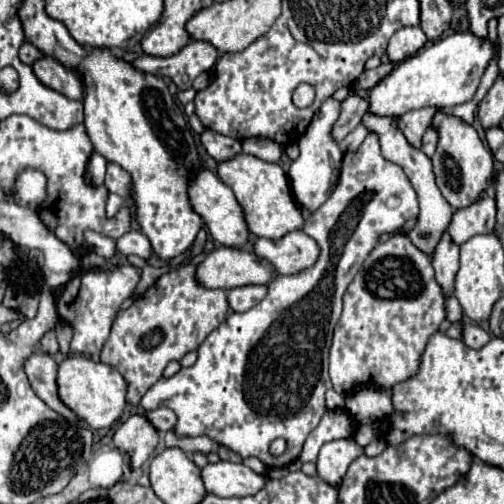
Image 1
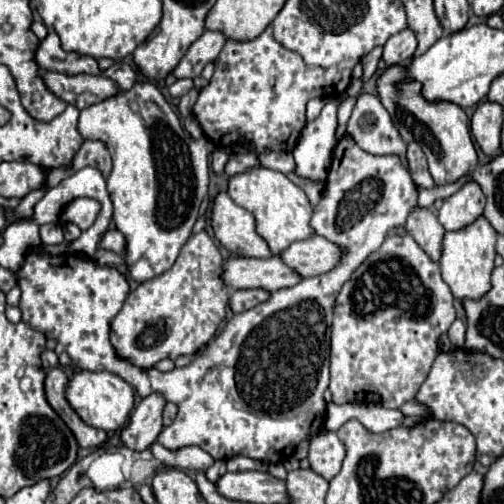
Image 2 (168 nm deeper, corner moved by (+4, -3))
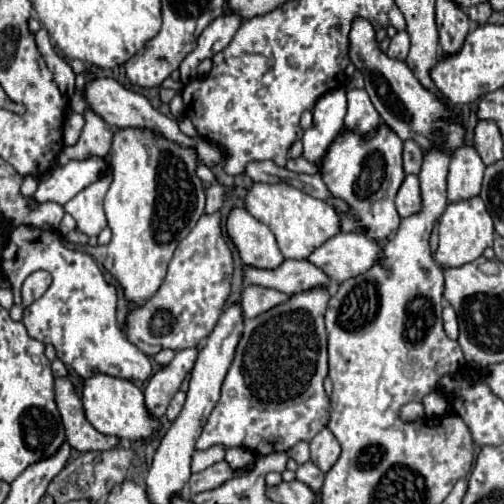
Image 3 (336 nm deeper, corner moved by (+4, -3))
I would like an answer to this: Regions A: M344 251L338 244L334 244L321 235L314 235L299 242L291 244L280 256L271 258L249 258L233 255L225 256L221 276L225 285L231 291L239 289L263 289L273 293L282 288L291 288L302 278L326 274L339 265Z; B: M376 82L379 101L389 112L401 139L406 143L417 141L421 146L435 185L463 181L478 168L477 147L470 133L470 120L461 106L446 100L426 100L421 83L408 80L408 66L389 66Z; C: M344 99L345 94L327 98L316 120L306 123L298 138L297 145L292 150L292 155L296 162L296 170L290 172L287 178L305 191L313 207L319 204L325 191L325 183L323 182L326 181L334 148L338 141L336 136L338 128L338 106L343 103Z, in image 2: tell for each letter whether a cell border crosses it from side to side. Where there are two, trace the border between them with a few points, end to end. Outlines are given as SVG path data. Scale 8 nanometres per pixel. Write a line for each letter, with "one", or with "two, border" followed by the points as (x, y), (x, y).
A: two, border (279, 257), (291, 267), (302, 277)
B: one
C: two, border (294, 172), (304, 178), (322, 182)

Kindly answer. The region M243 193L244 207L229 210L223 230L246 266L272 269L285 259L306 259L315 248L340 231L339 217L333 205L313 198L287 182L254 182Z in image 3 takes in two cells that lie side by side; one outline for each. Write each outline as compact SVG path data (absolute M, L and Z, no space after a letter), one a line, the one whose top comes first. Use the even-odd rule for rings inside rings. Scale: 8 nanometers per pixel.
M254 182L251 188L243 193L245 210L271 229L285 259L308 258L315 248L340 231L339 217L333 205L313 198L287 182Z
M244 207L229 210L223 230L227 240L230 239L236 246L246 266L272 269L285 261L271 229L251 216Z

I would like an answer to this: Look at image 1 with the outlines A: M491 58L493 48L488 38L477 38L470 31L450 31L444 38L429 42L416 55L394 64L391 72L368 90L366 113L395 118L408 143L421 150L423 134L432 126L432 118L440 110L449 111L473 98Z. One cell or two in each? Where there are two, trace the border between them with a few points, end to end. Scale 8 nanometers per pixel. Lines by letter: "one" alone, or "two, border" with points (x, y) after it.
A: two, border (439, 110), (435, 106), (425, 106), (409, 110), (397, 121)

